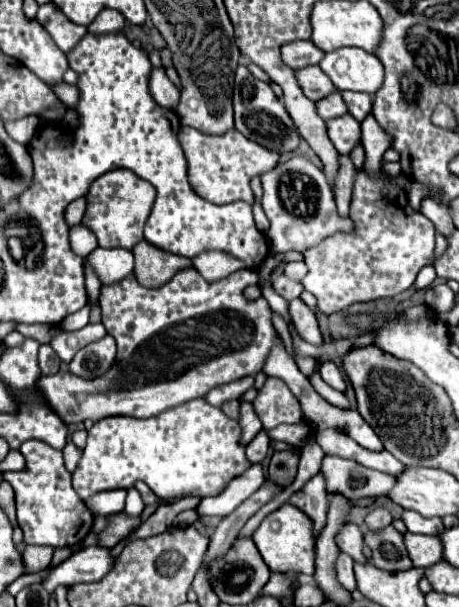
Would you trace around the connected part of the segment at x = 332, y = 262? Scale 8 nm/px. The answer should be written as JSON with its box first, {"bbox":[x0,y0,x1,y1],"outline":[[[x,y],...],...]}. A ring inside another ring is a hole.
{"bbox":[301,145,435,315],"outline":[[[357,145],[349,157],[357,169],[349,205],[349,219],[355,231],[329,235],[329,239],[305,251],[309,273],[301,283],[305,291],[317,297],[317,307],[325,315],[343,311],[353,303],[391,299],[409,289],[419,271],[435,261],[435,225],[409,207],[407,193],[389,183],[389,175],[383,167],[379,169],[381,177],[373,177],[365,171],[363,145]]]}

